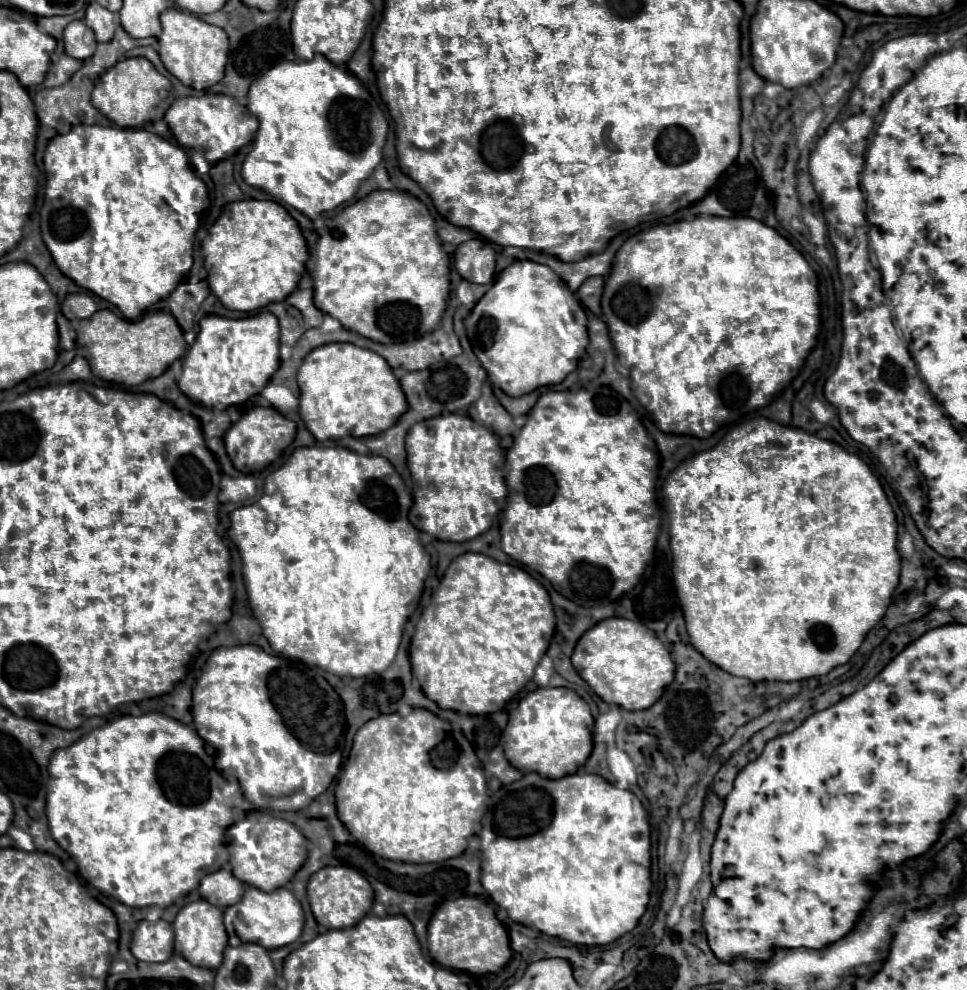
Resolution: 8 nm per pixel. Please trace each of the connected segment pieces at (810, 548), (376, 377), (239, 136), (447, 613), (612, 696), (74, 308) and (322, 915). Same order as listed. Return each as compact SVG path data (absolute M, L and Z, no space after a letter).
M753 418L735 426L715 448L697 454L675 468L663 486L663 498L670 522L672 576L691 644L721 670L753 682L801 681L823 676L839 664L847 664L867 632L883 618L891 594L899 584L901 556L897 550L897 522L891 504L869 466L839 444L821 440L801 428L783 426L767 418Z
M325 344L311 350L311 354L307 354L307 358L299 368L297 382L301 388L299 396L301 418L307 430L321 442L343 436L375 436L391 428L399 420L403 410L407 410L407 400L403 398L399 380L395 378L385 358L355 344Z
M203 94L177 98L165 112L165 122L169 124L177 142L185 148L201 152L211 164L231 158L239 148L247 146L257 132L257 118L247 112L235 98L225 94Z
M461 554L455 558L429 608L417 622L411 640L411 666L427 698L439 708L463 714L493 714L519 694L533 678L533 670L549 648L556 628L555 614L547 590L523 568L501 564L485 554Z
M607 618L585 632L573 650L573 666L603 702L625 710L653 706L675 678L675 664L663 642L645 624L627 618Z
M69 294L65 298L65 302L61 304L61 312L65 318L69 320L77 320L77 318L89 318L91 314L97 312L97 304L89 294Z
M327 866L315 872L307 884L307 896L315 920L325 928L349 928L373 906L373 888L367 878L349 866Z

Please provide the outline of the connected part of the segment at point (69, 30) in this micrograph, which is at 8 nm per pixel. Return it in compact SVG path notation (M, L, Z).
M73 20L65 28L63 40L65 40L65 52L77 60L91 58L95 52L95 46L97 46L93 30L83 20Z

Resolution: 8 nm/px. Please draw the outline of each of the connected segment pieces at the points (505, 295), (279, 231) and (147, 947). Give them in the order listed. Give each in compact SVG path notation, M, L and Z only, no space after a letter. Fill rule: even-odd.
M517 260L497 276L467 316L465 328L489 380L507 396L563 382L589 344L587 316L575 294L549 266L531 260Z
M241 200L227 204L219 220L209 228L207 236L203 238L201 248L211 292L223 302L225 308L239 312L253 312L271 302L285 300L297 288L309 259L306 240L301 234L299 224L275 200Z
M141 920L133 932L131 952L143 962L167 962L173 954L173 930L165 920Z

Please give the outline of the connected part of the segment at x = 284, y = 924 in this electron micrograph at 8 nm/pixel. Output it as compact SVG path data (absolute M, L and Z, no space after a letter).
M247 888L243 900L239 904L228 907L224 913L224 925L229 936L238 936L241 942L255 942L267 950L281 948L295 942L301 936L303 924L305 924L305 916L301 904L287 888L279 888L275 892Z

